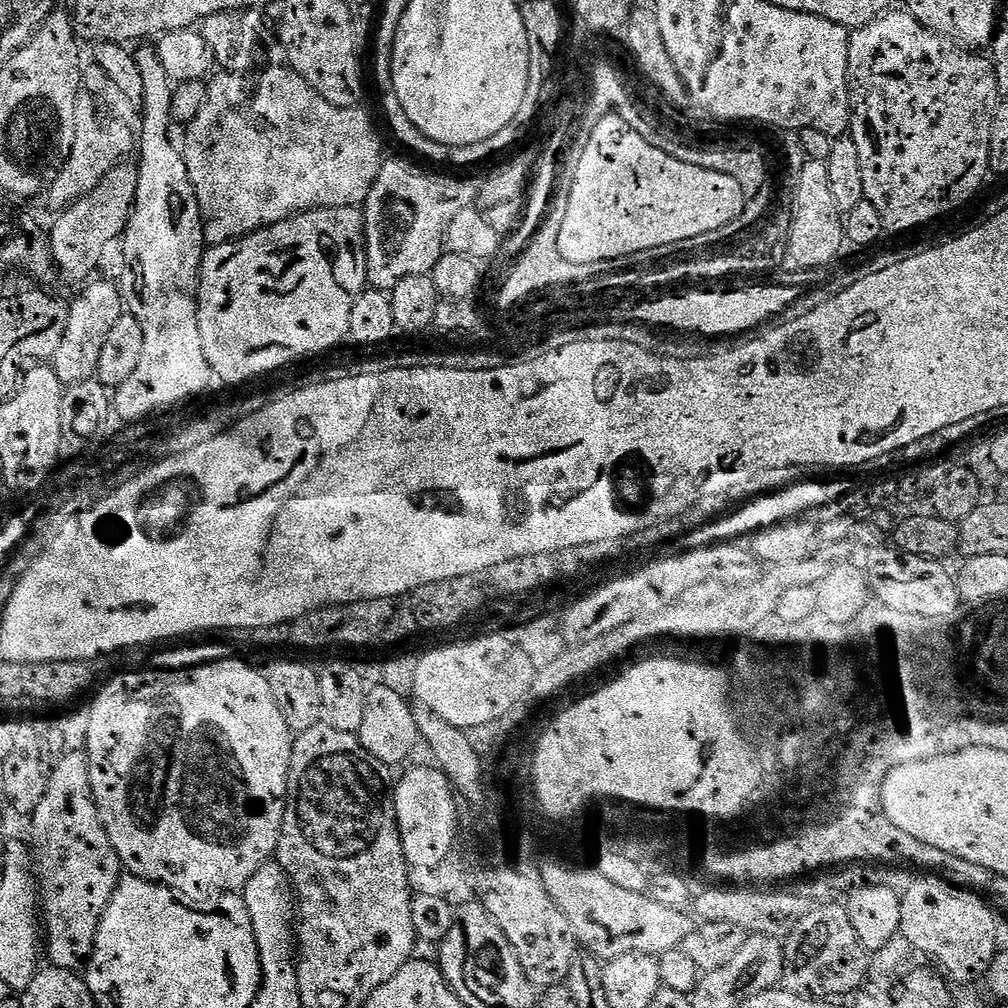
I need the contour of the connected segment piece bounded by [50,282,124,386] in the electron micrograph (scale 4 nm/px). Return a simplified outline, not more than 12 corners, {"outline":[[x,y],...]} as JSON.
{"outline":[[108,282],[69,305],[50,366],[65,386],[89,381],[124,315]]}

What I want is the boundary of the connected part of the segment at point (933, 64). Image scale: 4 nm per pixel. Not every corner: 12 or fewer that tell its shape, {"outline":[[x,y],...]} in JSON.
{"outline":[[889,10],[848,37],[864,199],[908,232],[990,176],[991,59]]}

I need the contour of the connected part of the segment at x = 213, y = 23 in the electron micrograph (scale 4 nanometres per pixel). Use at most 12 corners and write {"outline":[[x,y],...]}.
{"outline":[[260,10],[210,14],[198,25],[225,73],[284,56]]}

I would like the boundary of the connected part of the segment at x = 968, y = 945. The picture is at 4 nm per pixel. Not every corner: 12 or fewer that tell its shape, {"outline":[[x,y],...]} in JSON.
{"outline":[[939,876],[900,898],[900,935],[953,985],[987,977],[989,901]]}

